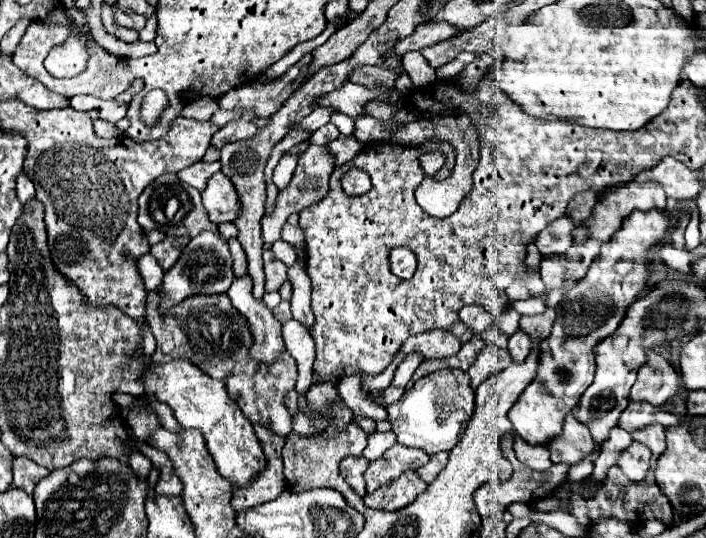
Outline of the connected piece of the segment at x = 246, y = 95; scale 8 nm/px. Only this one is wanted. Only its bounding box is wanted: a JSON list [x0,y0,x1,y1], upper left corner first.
[219,54,313,118]

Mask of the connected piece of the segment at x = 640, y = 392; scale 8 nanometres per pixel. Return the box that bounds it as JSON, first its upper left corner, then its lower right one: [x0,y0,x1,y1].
[631,352,681,406]

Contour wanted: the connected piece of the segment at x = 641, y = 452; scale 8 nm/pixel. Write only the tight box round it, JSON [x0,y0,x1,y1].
[617,441,652,482]

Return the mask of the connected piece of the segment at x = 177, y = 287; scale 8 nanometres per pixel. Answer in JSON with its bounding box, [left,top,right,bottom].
[159,232,235,314]

